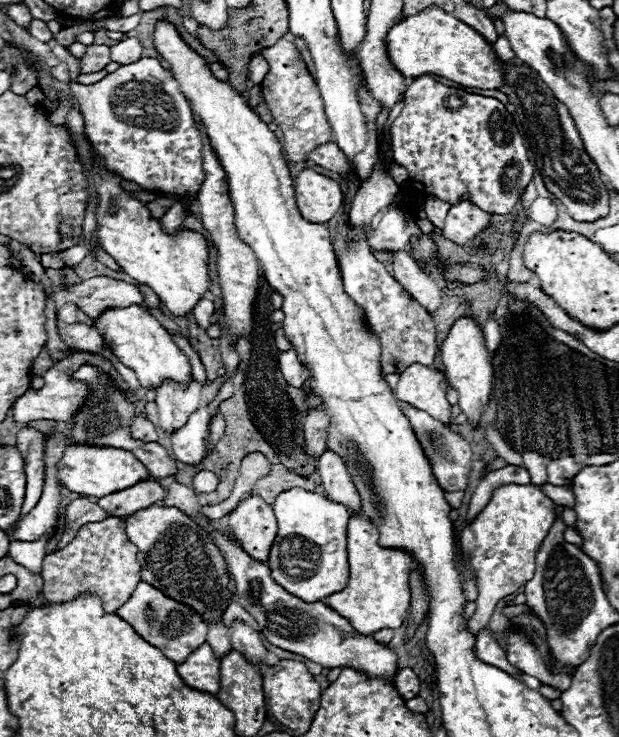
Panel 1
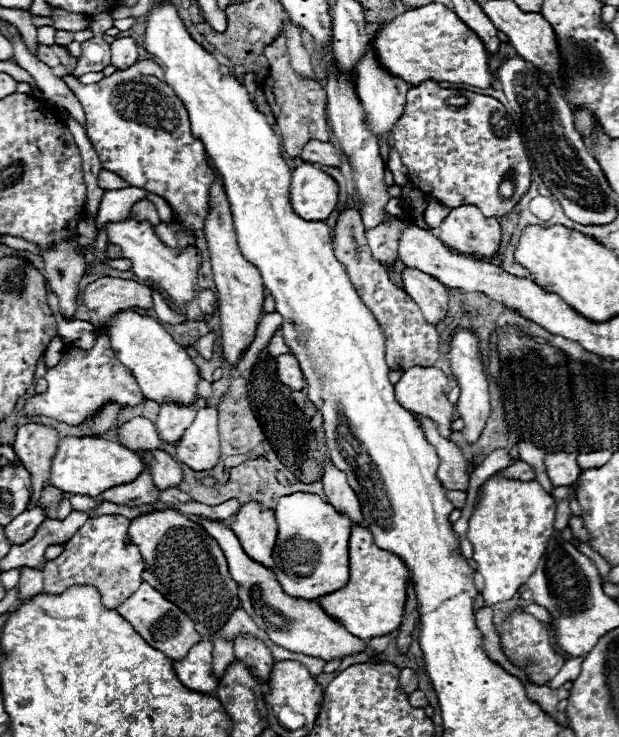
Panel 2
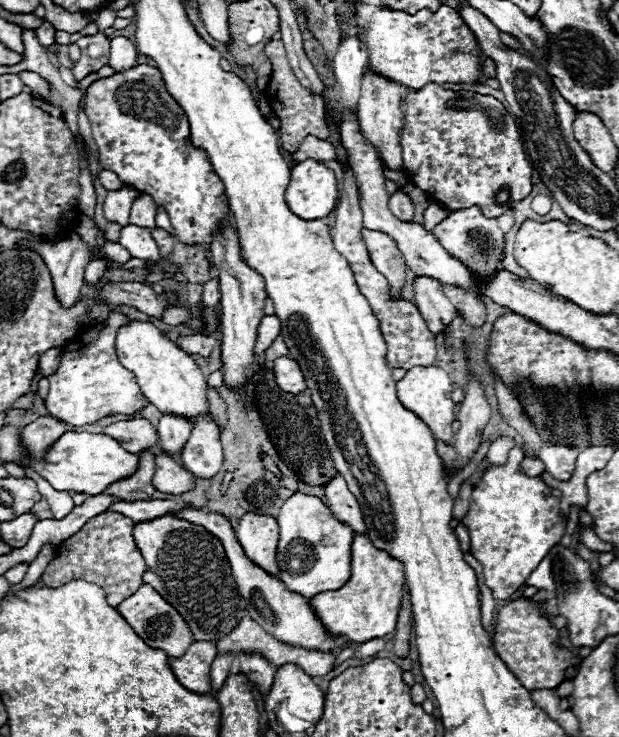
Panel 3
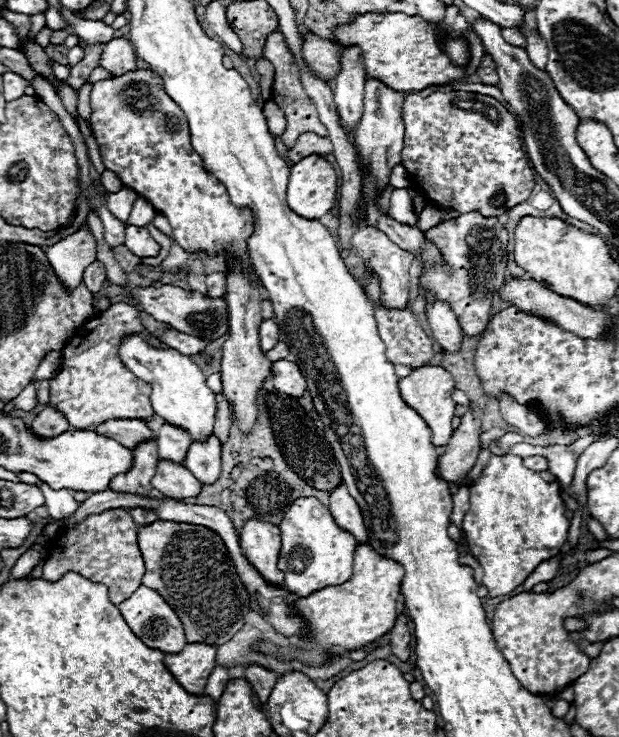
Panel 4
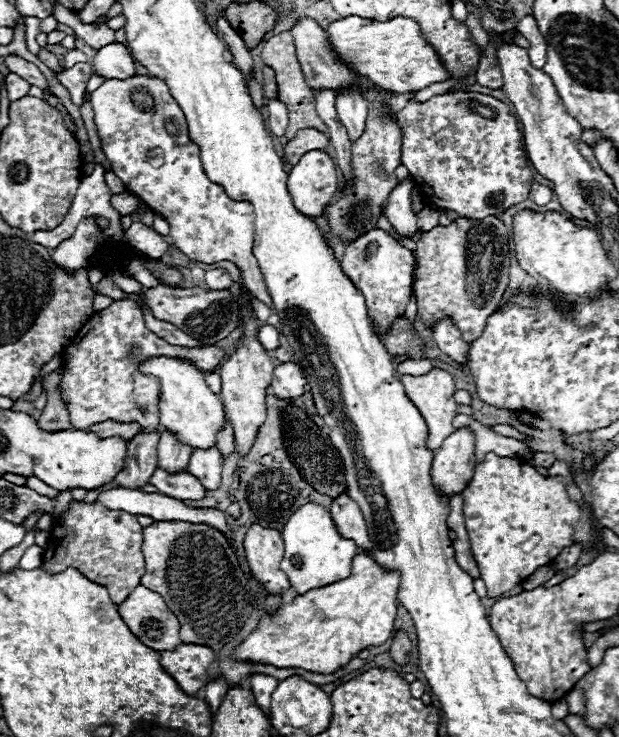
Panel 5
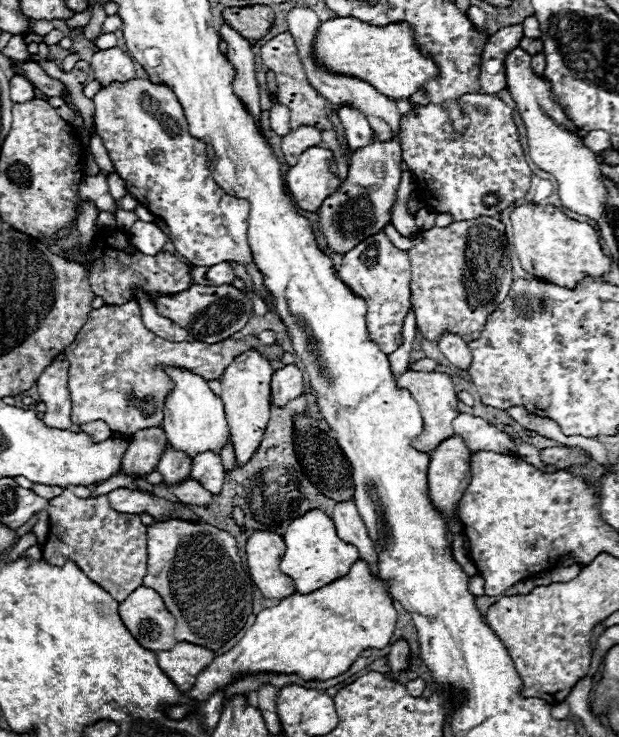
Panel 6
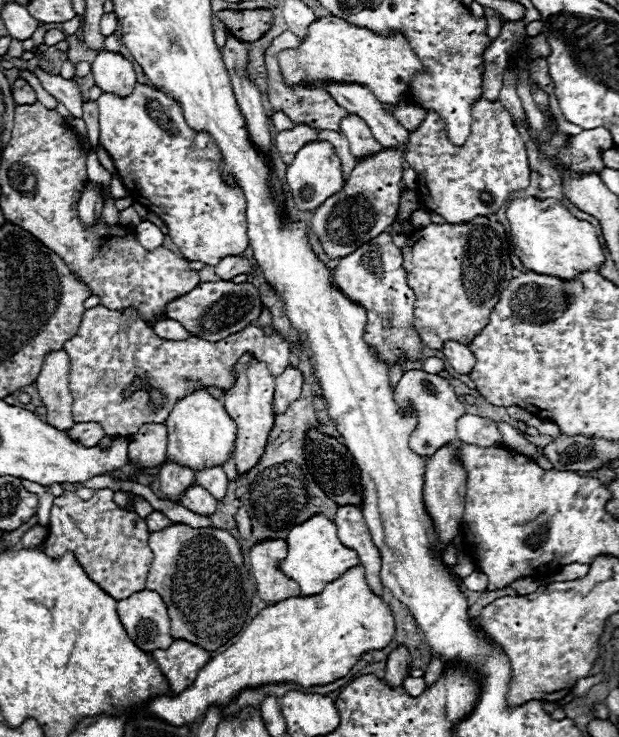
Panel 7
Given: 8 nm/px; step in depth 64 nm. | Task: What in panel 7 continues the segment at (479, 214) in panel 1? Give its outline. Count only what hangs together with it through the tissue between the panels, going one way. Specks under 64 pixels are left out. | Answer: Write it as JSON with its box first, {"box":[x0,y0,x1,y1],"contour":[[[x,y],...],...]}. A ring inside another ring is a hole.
{"box":[402,216,514,348],"contour":[[[478,216],[470,222],[464,222],[464,224],[430,224],[426,228],[420,228],[416,232],[412,232],[408,236],[408,244],[402,248],[402,254],[404,254],[404,264],[406,264],[406,270],[408,270],[408,286],[414,290],[414,296],[416,296],[416,302],[414,302],[414,328],[418,330],[420,338],[426,342],[426,346],[430,348],[442,348],[446,340],[458,340],[462,344],[470,344],[474,340],[474,336],[478,336],[478,332],[482,332],[482,328],[490,322],[490,312],[492,308],[496,306],[498,298],[500,298],[500,292],[504,288],[508,288],[508,282],[514,278],[514,268],[512,268],[512,262],[510,262],[510,242],[508,242],[508,236],[506,236],[506,228],[504,224],[500,222],[492,222],[490,218],[486,216]]]}

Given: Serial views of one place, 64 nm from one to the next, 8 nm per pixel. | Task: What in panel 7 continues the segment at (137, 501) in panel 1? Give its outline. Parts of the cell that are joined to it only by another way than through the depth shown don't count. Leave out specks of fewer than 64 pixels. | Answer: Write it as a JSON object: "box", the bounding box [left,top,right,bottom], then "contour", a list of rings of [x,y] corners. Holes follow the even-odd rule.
{"box":[128,424,168,468],"contour":[[[144,424],[130,436],[128,460],[136,462],[140,468],[156,468],[166,458],[166,442],[168,436],[164,424]]]}

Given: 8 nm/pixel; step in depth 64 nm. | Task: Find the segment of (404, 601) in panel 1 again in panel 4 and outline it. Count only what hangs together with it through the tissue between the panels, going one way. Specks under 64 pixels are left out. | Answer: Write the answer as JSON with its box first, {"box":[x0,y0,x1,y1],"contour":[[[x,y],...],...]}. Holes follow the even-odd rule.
{"box":[260,542,404,664],"contour":[[[358,542],[354,550],[354,574],[346,584],[318,590],[296,602],[296,610],[312,626],[312,638],[302,640],[304,644],[300,646],[282,648],[268,642],[268,644],[262,644],[260,648],[264,652],[280,652],[282,658],[296,656],[304,662],[320,664],[328,656],[328,648],[334,644],[340,644],[346,650],[366,646],[394,628],[394,622],[398,618],[396,598],[400,596],[402,578],[404,578],[404,568],[398,562],[376,554],[370,544]]]}

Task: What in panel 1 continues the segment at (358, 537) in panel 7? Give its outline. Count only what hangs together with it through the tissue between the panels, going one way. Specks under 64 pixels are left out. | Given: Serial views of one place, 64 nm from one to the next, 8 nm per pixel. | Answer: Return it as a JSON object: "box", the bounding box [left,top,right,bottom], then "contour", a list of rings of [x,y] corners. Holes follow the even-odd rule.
{"box":[318,454,360,512],"contour":[[[322,454],[318,460],[318,474],[330,500],[346,504],[352,512],[360,512],[360,496],[352,482],[352,474],[338,454]]]}

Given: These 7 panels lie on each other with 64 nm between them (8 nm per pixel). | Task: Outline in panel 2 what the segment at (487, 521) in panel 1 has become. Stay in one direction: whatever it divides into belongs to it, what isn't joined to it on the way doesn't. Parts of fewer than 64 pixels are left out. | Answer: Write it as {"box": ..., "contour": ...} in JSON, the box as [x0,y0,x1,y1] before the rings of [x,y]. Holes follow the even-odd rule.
{"box":[466,478,556,606],"contour":[[[490,478],[484,482],[484,496],[468,520],[466,538],[474,548],[474,562],[484,576],[484,606],[510,600],[536,572],[538,560],[554,530],[556,500],[536,482]]]}

